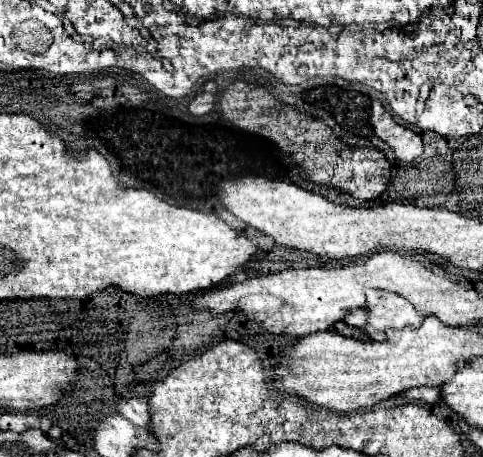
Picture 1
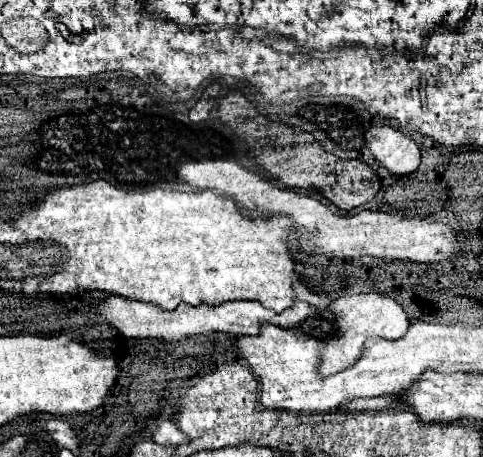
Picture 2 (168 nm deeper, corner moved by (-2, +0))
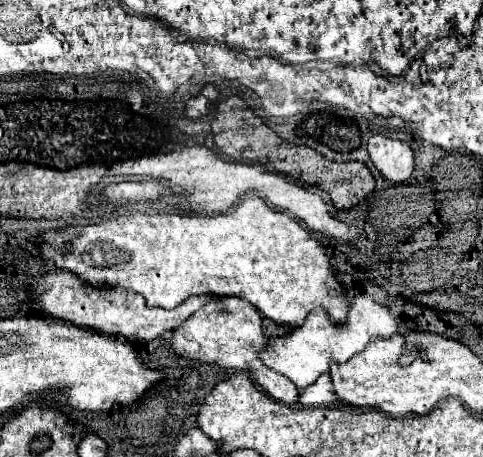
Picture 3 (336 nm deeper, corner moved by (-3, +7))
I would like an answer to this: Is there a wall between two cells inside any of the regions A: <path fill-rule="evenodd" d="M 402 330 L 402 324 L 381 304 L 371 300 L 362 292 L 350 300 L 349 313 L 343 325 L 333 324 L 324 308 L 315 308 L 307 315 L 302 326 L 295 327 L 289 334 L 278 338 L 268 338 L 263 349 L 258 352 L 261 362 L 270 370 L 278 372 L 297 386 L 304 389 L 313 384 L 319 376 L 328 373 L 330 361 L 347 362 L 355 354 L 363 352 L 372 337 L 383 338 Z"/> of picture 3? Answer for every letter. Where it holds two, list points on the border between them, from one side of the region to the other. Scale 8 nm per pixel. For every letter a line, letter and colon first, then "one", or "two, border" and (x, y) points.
A: one

